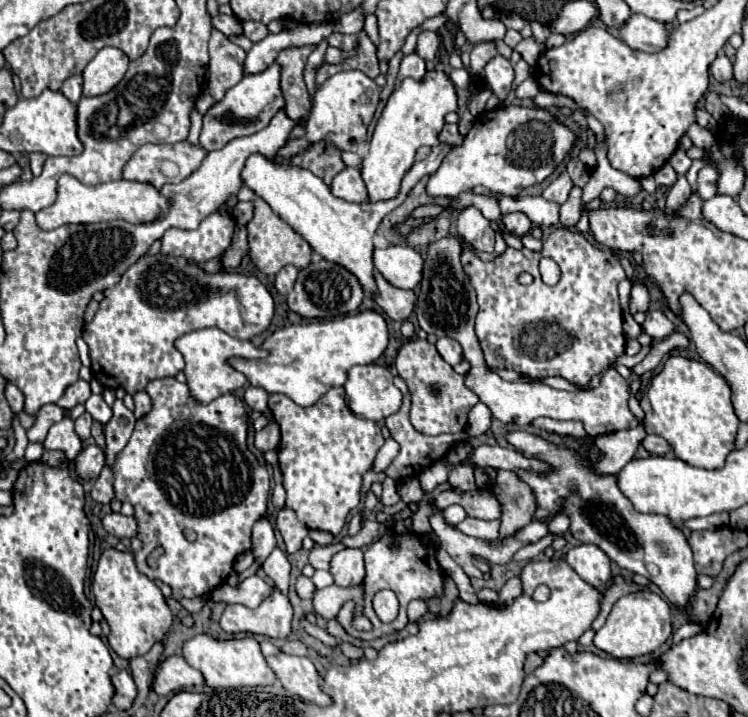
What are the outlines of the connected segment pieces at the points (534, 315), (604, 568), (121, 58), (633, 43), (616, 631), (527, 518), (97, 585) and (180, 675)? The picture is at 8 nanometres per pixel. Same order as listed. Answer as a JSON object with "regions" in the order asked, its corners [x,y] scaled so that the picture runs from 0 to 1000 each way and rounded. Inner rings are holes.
{"regions":[[[[743,319],[743,322],[738,322],[735,331],[727,336],[725,353],[714,353],[714,350],[706,350],[706,347],[695,347],[695,350],[690,350],[690,347],[676,347],[676,353],[674,353],[671,358],[666,358],[666,361],[660,361],[660,364],[652,364],[652,367],[642,364],[642,361],[628,350],[628,344],[620,344],[615,364],[618,364],[618,372],[620,372],[623,384],[628,386],[628,395],[631,395],[631,400],[634,400],[636,411],[639,411],[639,425],[642,425],[642,431],[639,431],[639,442],[636,442],[636,467],[639,467],[639,473],[642,473],[644,490],[647,490],[647,495],[650,495],[650,501],[652,501],[650,506],[652,506],[655,512],[660,509],[655,501],[658,501],[658,498],[660,498],[660,501],[668,498],[668,501],[671,501],[671,509],[674,509],[676,515],[684,515],[684,517],[698,520],[698,523],[709,523],[709,526],[754,526],[754,529],[759,529],[759,531],[767,534],[767,537],[783,537],[783,534],[789,534],[789,529],[791,529],[797,520],[802,520],[807,512],[813,512],[821,501],[826,501],[826,498],[834,492],[837,473],[834,473],[834,462],[832,462],[834,442],[832,442],[829,417],[826,417],[826,395],[837,386],[837,381],[834,381],[832,370],[826,367],[824,356],[821,356],[816,347],[805,347],[805,344],[799,344],[799,342],[791,342],[791,339],[789,339],[781,328],[775,328],[773,322],[765,322],[765,319]],[[722,358],[735,358],[735,361],[741,361],[741,364],[746,367],[746,372],[749,372],[749,392],[746,392],[743,397],[738,397],[738,400],[730,397],[730,395],[725,392],[725,386],[722,386],[722,378],[719,378],[719,364],[722,364]],[[701,378],[706,378],[706,381],[714,386],[714,395],[711,395],[711,397],[695,397],[695,395],[693,395],[693,384],[698,384]]],[[[789,757],[770,760],[754,771],[754,780],[783,813],[794,819],[810,816],[818,805],[816,780],[797,760],[789,760]]],[[[139,66],[128,79],[115,91],[112,107],[112,132],[128,135],[144,130],[155,121],[171,96],[171,79],[155,66]]],[[[848,18],[840,26],[840,32],[834,32],[826,43],[829,43],[829,54],[850,71],[872,74],[872,71],[882,71],[893,60],[890,35],[866,26],[864,21],[856,18]]],[[[872,824],[842,827],[837,833],[829,833],[821,841],[821,847],[810,863],[810,872],[802,880],[797,880],[797,886],[794,886],[794,900],[824,919],[845,919],[845,916],[872,914],[898,886],[896,858],[898,858],[896,844],[882,830],[877,830]]],[[[674,654],[666,657],[660,690],[671,707],[666,752],[687,746],[711,727],[711,718],[717,713],[717,693],[711,682],[690,665],[687,657],[674,657]]],[[[142,766],[131,782],[123,824],[128,833],[128,847],[147,872],[144,897],[166,919],[195,914],[209,894],[219,891],[219,883],[230,872],[230,852],[222,844],[217,824],[206,810],[182,794],[176,771]]],[[[243,916],[222,919],[209,936],[209,944],[203,953],[211,969],[233,969],[238,964],[259,961],[267,955],[273,955],[273,944],[267,941],[265,933],[257,933]]]]}

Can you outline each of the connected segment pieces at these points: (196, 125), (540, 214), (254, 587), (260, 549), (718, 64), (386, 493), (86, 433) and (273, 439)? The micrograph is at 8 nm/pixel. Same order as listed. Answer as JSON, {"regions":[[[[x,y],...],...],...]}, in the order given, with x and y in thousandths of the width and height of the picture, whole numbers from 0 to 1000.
{"regions":[[[[259,153],[254,159],[254,167],[255,177],[250,195],[261,204],[267,204],[266,190],[270,180],[270,160],[263,153]]],[[[663,272],[663,280],[668,283],[668,294],[671,300],[679,300],[679,297],[690,297],[690,294],[698,294],[706,300],[706,305],[714,311],[714,314],[722,314],[722,317],[738,317],[738,314],[749,314],[749,286],[746,283],[738,283],[738,280],[730,280],[727,275],[695,275],[695,278],[684,278],[684,275],[676,275],[676,272]]],[[[337,802],[326,813],[321,813],[318,819],[307,819],[302,813],[289,819],[283,824],[283,835],[302,838],[302,841],[324,841],[334,849],[342,849],[364,824],[366,824],[366,819],[361,813],[356,813],[345,802]]],[[[348,724],[337,741],[337,771],[350,782],[366,768],[366,763],[369,763],[366,738],[358,729],[358,724]]],[[[960,77],[952,91],[949,91],[949,102],[955,105],[955,110],[960,113],[973,113],[979,110],[979,88],[971,77]]],[[[513,668],[513,674],[511,674],[511,704],[529,704],[529,702],[535,702],[537,696],[535,696],[535,690],[532,690],[532,685],[529,685],[529,676],[527,676],[527,671],[524,668]]],[[[112,576],[110,582],[104,582],[104,584],[99,587],[99,601],[102,601],[102,607],[104,607],[110,615],[120,609],[120,593],[123,593],[120,576]]],[[[361,589],[353,598],[342,603],[340,621],[352,632],[372,625],[374,618],[374,597],[369,589]]]]}

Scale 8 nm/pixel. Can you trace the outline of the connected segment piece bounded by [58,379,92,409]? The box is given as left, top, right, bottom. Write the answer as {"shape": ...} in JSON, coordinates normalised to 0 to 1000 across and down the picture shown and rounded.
{"shape":[[[104,529],[99,537],[94,537],[94,540],[88,543],[88,548],[86,548],[83,556],[78,559],[78,565],[86,568],[86,570],[96,570],[96,568],[102,568],[104,562],[115,562],[115,556],[118,556],[120,551],[123,551],[123,548],[120,548],[120,537],[118,537],[112,529]]]}

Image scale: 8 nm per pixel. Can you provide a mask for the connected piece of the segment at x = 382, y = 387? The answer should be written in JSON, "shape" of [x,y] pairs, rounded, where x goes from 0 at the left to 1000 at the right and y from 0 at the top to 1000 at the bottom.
{"shape":[[[503,506],[465,515],[460,534],[465,568],[487,584],[513,587],[535,570],[537,548],[524,534],[524,520]]]}

